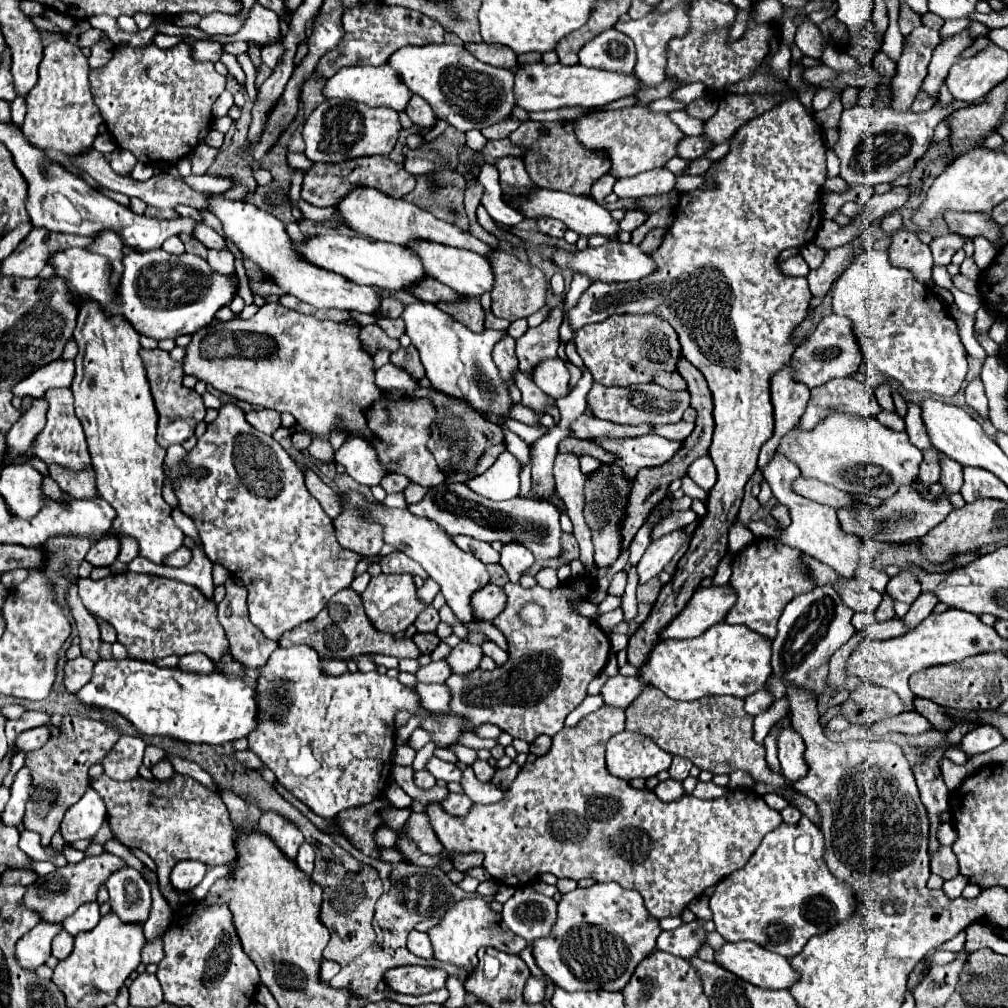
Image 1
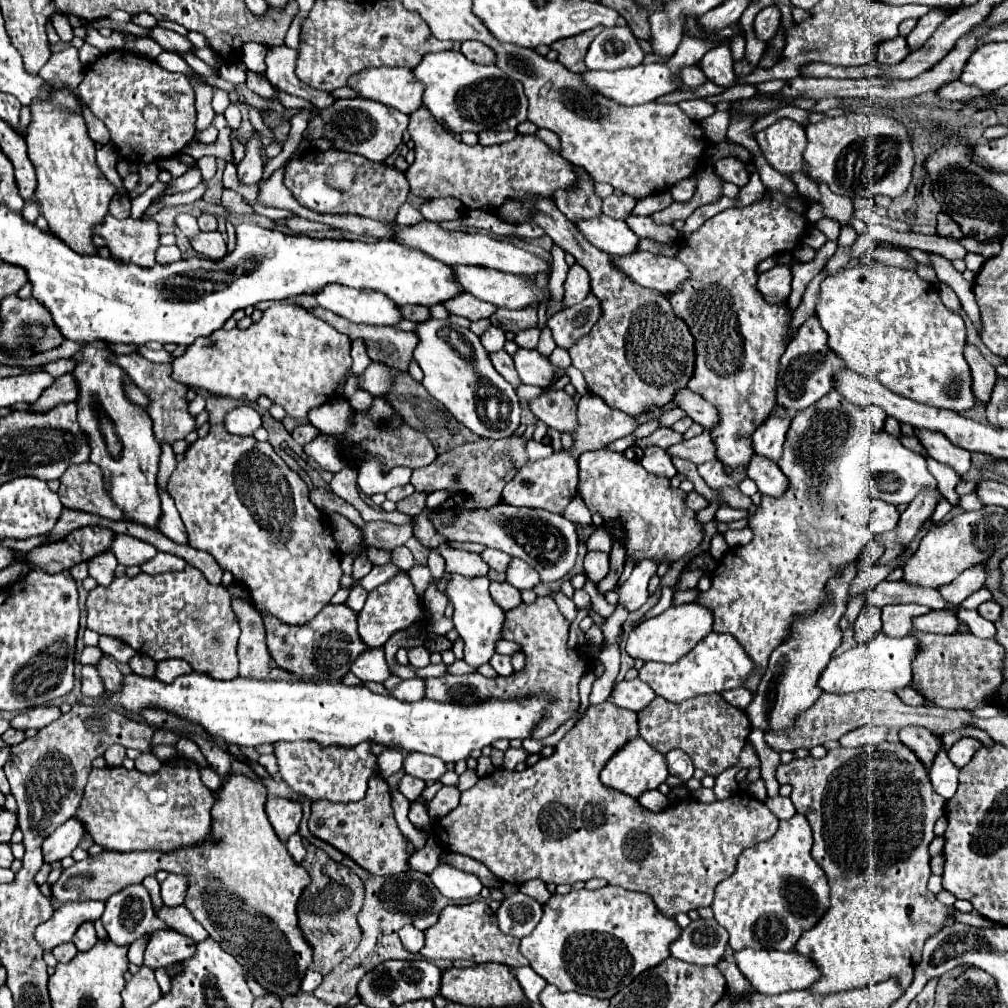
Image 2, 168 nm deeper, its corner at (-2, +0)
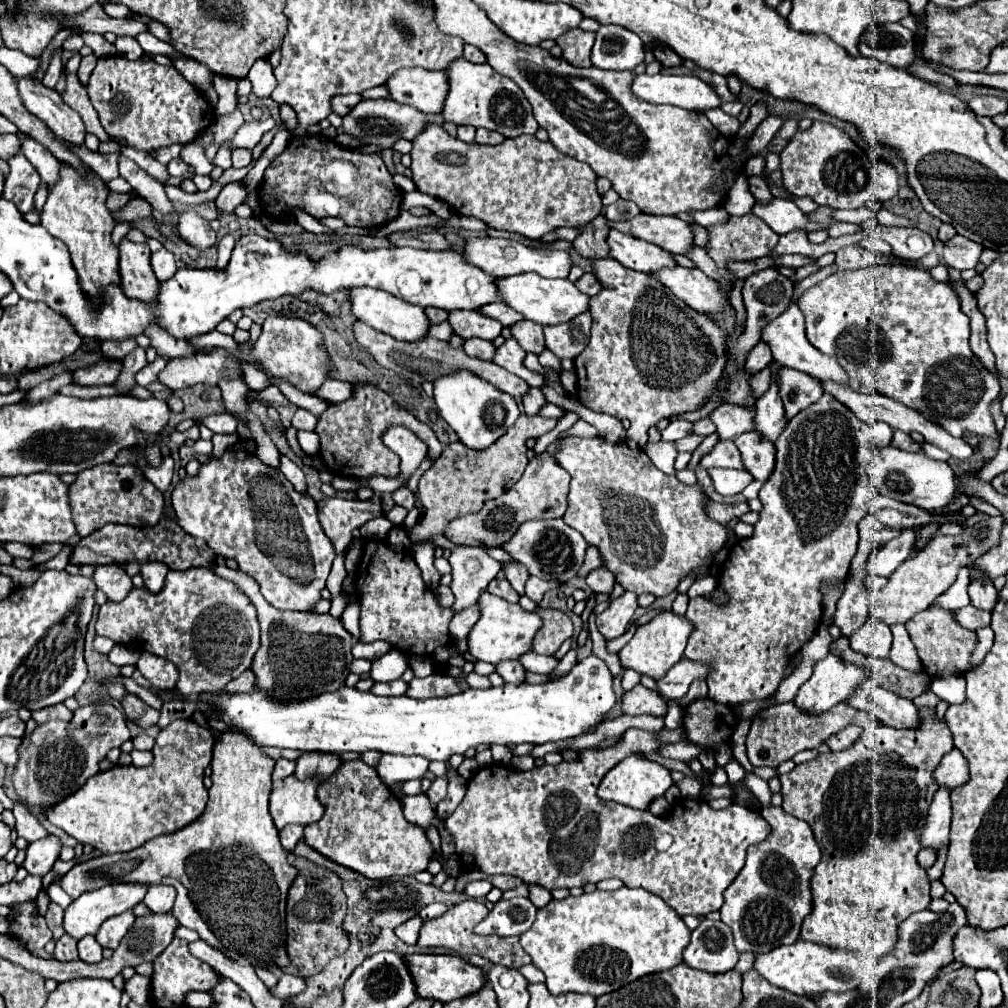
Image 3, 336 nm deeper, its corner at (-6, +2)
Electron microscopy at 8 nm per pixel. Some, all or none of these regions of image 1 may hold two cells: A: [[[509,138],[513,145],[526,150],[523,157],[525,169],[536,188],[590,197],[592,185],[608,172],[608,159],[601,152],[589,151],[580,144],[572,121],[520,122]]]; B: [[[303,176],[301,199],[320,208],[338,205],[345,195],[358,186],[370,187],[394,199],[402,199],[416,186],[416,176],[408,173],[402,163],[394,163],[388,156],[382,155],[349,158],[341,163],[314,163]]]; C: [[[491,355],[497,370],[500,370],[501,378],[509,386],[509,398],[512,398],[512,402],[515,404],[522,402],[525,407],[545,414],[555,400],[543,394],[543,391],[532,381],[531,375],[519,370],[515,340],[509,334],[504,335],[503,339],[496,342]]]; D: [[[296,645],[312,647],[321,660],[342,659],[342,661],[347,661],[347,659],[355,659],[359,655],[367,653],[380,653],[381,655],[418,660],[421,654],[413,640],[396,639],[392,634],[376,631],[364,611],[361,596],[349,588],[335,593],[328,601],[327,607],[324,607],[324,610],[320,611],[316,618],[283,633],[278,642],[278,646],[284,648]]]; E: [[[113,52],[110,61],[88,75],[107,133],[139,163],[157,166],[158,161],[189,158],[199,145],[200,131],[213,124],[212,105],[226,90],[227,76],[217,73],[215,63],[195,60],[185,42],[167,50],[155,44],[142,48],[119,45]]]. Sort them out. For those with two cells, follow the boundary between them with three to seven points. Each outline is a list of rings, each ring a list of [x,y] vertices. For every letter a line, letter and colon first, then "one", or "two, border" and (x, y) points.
A: one
B: one
C: two, border (518, 370), (514, 373), (514, 384), (519, 391), (521, 401)
D: one
E: one

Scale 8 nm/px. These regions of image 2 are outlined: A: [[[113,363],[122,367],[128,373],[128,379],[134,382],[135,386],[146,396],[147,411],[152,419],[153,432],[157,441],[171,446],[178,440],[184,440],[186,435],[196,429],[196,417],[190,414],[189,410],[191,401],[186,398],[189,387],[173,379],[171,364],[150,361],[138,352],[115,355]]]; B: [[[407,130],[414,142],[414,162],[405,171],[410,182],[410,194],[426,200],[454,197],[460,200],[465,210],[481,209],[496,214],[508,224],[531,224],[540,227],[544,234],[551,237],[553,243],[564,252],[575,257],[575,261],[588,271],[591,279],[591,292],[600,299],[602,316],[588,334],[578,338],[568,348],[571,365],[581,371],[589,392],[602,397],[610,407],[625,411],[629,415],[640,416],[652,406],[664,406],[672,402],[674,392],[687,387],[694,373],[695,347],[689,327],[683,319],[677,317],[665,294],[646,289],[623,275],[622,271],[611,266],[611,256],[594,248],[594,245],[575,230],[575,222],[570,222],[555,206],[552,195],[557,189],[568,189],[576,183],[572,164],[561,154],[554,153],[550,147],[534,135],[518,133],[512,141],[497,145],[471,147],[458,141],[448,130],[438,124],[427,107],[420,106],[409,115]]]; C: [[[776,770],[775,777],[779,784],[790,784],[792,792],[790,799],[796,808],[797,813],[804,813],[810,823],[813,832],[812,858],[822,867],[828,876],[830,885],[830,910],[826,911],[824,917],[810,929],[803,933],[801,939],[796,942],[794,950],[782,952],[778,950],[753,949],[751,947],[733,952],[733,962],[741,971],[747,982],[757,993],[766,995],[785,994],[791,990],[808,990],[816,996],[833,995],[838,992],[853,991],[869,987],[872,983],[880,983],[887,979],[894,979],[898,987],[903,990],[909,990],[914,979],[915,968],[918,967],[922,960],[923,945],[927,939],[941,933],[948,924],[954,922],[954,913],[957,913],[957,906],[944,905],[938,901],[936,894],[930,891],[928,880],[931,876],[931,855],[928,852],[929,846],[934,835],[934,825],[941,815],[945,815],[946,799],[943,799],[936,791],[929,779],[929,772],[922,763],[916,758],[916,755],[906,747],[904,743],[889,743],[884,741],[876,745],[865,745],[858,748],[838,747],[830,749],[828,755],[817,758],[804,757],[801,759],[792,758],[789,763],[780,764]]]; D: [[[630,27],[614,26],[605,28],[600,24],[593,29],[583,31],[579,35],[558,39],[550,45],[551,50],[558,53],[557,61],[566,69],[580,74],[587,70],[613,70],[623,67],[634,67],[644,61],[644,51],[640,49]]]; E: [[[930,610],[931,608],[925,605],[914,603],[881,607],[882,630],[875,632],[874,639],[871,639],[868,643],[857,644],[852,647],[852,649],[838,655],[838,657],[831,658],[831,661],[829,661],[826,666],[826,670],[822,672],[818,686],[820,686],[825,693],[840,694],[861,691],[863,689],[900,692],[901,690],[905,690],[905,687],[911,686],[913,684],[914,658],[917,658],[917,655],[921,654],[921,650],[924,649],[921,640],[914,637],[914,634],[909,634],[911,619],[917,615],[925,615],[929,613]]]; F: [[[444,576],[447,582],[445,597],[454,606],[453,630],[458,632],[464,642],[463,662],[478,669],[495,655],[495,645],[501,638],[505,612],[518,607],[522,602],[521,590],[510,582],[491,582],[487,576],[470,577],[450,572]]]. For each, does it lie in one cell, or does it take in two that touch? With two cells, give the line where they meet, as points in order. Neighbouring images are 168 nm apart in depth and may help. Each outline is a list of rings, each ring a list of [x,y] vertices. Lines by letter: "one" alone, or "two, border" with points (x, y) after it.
A: one
B: two, border (551, 199), (549, 197), (533, 195), (511, 197), (494, 213)
C: two, border (794, 950), (803, 954), (820, 974), (806, 989)
D: two, border (604, 27), (587, 46), (583, 59), (587, 69)
E: two, border (881, 630), (890, 636), (899, 637), (909, 634)
F: two, border (491, 582), (488, 587), (489, 595), (505, 611)

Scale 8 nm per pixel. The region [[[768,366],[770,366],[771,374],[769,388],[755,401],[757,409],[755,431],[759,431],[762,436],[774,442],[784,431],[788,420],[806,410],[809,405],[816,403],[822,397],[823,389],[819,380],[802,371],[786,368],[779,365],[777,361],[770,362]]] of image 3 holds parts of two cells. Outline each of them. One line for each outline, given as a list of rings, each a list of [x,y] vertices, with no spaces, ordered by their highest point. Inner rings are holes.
[[[772,361],[768,366],[771,374],[769,388],[755,401],[757,409],[755,431],[759,431],[762,436],[774,442],[782,434],[788,421],[784,418],[784,407],[777,382],[782,365]]]
[[[782,366],[777,382],[787,421],[816,403],[823,394],[819,380],[796,369]]]

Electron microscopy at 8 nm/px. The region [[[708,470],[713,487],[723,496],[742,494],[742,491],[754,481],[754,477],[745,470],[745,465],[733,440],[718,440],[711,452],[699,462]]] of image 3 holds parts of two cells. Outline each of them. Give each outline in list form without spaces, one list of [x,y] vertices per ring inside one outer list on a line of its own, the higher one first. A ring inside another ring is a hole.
[[[718,440],[711,452],[699,462],[707,470],[713,468],[745,470],[745,465],[733,440]]]
[[[713,468],[708,473],[714,482],[713,487],[723,496],[742,494],[754,481],[753,475],[746,470]]]

